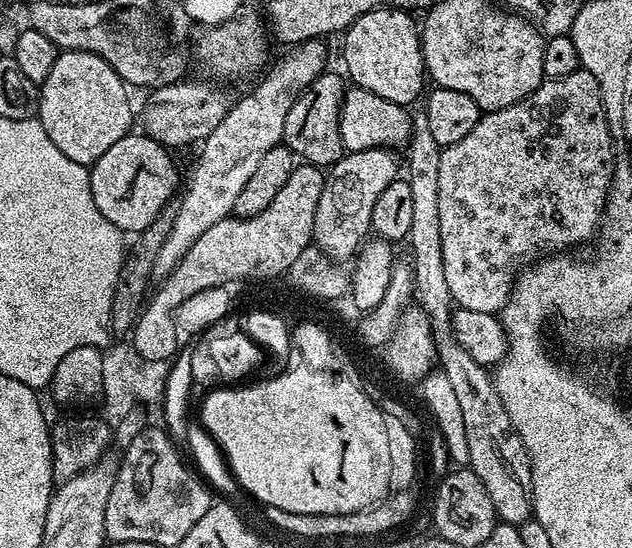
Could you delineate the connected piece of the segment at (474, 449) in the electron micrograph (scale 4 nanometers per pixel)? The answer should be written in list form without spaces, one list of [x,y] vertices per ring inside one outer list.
[[[421,108],[412,115],[413,133],[409,136],[409,174],[413,198],[413,218],[407,246],[413,249],[413,278],[417,281],[418,298],[433,328],[433,342],[437,345],[437,357],[440,369],[447,376],[451,388],[463,408],[463,428],[469,453],[468,469],[483,480],[487,496],[495,508],[498,519],[510,526],[520,527],[521,523],[533,518],[533,473],[529,453],[515,432],[503,400],[499,400],[494,375],[459,344],[453,335],[453,311],[455,303],[447,288],[447,276],[443,276],[443,244],[439,236],[439,156],[442,146],[435,144],[431,128],[427,124],[427,112]]]

